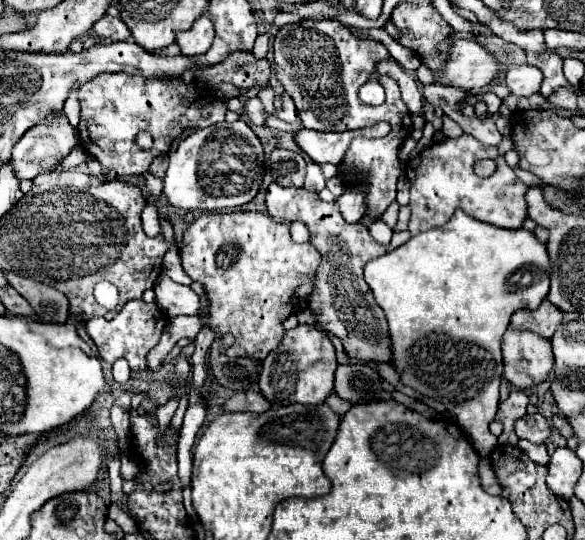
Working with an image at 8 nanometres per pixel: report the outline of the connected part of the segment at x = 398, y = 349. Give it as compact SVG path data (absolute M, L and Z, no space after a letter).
M456 210L442 228L412 236L404 246L370 260L364 268L364 280L388 318L394 368L400 370L402 382L422 396L442 402L450 412L454 412L482 458L488 458L498 444L488 426L498 410L502 336L516 310L536 310L542 304L550 290L550 276L548 248L534 236L534 232L524 228L498 228L472 218L462 210Z

